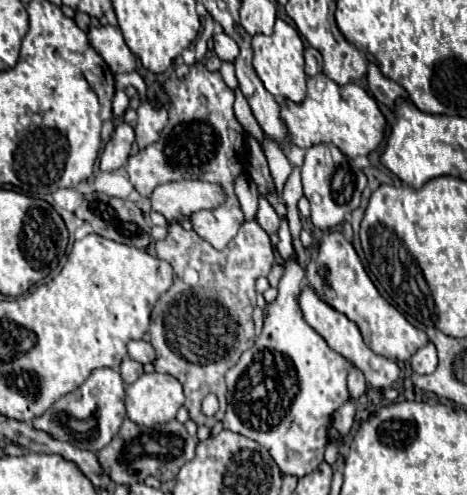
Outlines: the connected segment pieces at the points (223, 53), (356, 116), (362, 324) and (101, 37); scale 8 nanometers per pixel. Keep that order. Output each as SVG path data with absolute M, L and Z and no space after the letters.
M219 33L219 35L215 35L215 53L221 61L233 63L239 55L239 45L229 35Z
M323 73L307 79L307 99L301 105L293 101L281 101L281 117L289 129L291 141L297 147L309 149L317 143L331 143L343 151L349 159L373 153L385 135L385 117L377 107L377 101L359 85L347 83L339 87Z
M341 231L323 233L317 247L311 251L305 277L307 277L307 285L327 305L335 307L335 311L343 313L347 319L351 319L359 327L367 347L375 351L377 355L383 355L395 361L407 361L419 347L429 343L423 331L415 329L415 326L411 325L393 305L389 305L381 297L377 287L365 273L353 245L343 237Z
M113 25L89 27L87 37L91 47L103 57L103 61L109 65L109 69L115 75L129 73L135 69L135 55L125 45L119 27L113 27Z

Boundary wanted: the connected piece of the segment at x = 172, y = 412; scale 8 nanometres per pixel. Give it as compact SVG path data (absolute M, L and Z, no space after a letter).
M143 373L135 383L125 387L127 417L145 427L175 419L183 401L181 383L167 373Z

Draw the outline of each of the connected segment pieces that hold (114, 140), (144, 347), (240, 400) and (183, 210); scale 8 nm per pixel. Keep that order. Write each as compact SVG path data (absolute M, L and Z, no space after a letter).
M125 121L119 123L101 153L99 161L101 171L115 171L119 167L125 167L133 141L135 141L135 129Z
M131 341L129 345L127 345L127 351L129 351L129 357L131 359L135 359L135 361L139 361L139 363L153 363L155 361L155 349L151 347L151 343L147 343L147 341Z
M295 259L285 263L285 275L283 275L283 279L279 281L279 297L277 297L273 303L269 303L269 309L267 309L267 317L265 317L265 325L263 325L261 335L257 337L255 345L253 345L251 349L247 349L247 351L241 355L241 359L237 361L237 365L227 371L227 377L225 377L225 381L227 381L227 413L225 413L225 419L223 419L223 427L225 427L225 429L235 431L235 433L239 433L239 435L243 435L243 437L247 437L247 439L253 439L253 441L257 441L261 447L267 447L267 451L271 453L271 457L273 457L275 463L279 465L281 475L295 475L297 479L301 479L301 477L305 477L307 473L311 473L311 471L323 461L323 451L325 451L325 445L327 445L327 441L329 441L329 439L327 439L327 427L331 425L331 415L333 415L333 411L335 411L337 407L341 407L341 405L349 399L349 391L347 391L347 365L349 365L349 361L347 361L345 357L341 357L339 353L335 353L333 349L329 349L329 345L323 341L323 337L317 335L317 333L307 325L307 321L303 319L303 313L299 311L299 291L301 291L301 289L299 289L299 283L301 283L303 275L305 275L305 269L303 269Z
M171 181L155 187L151 193L151 209L161 213L169 223L189 217L201 209L213 209L225 199L215 183L207 181Z

